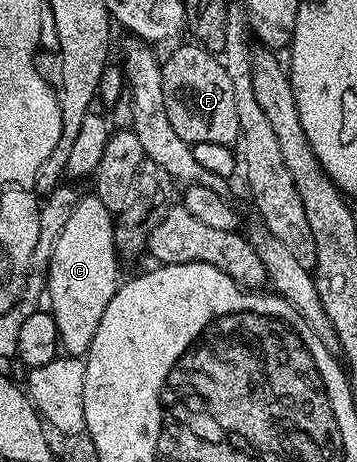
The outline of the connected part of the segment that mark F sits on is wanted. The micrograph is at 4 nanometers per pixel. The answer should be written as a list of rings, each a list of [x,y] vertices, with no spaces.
[[[199,44],[180,46],[167,59],[163,59],[162,92],[166,100],[166,116],[174,124],[174,132],[190,144],[213,142],[226,147],[233,145],[240,137],[238,108],[234,108],[234,88],[226,68],[213,51]]]

